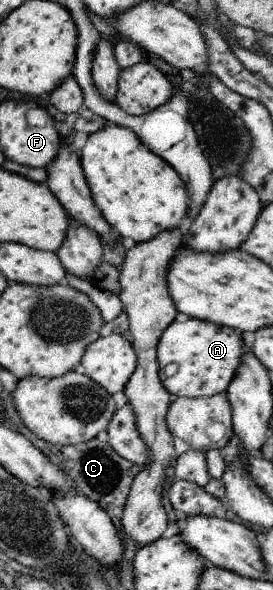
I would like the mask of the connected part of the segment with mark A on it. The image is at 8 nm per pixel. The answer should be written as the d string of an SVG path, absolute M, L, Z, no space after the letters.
M189 318L184 322L173 321L164 330L157 346L159 377L164 388L178 397L211 397L227 390L230 381L243 359L244 341L238 330L216 325L215 322Z

